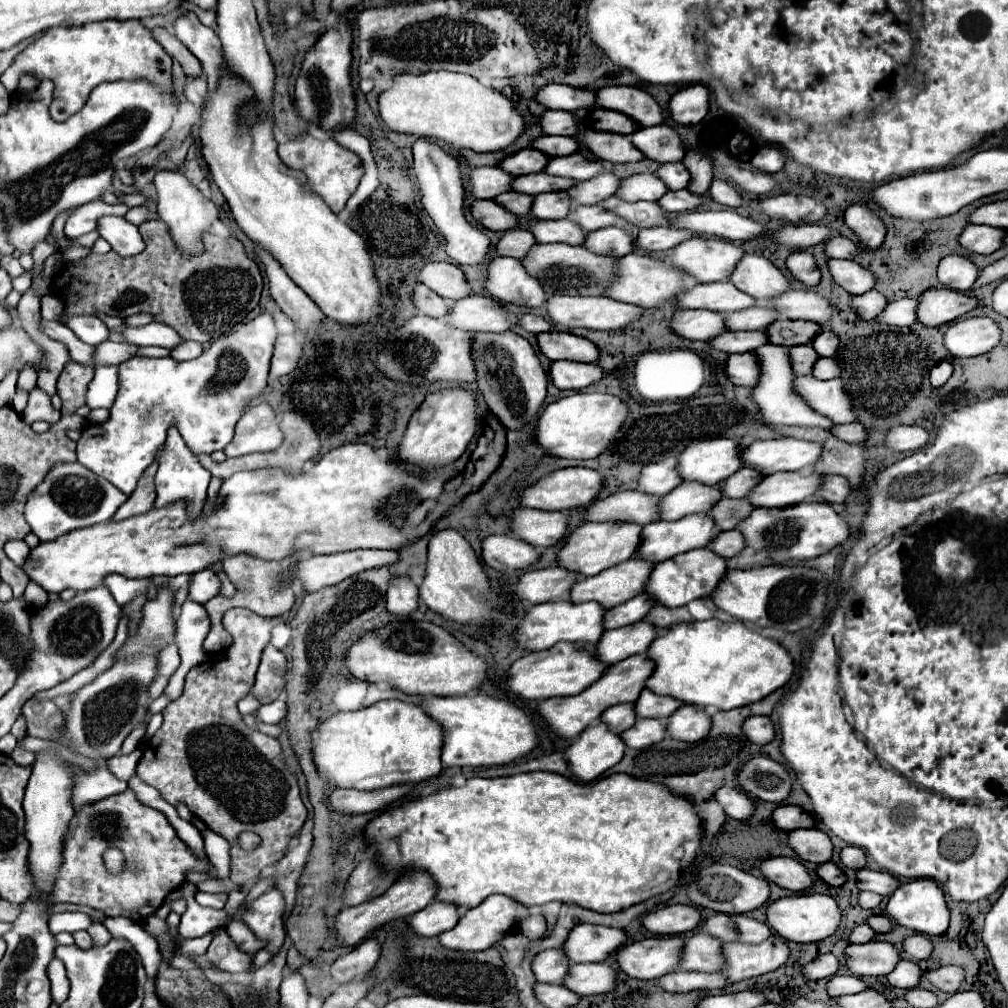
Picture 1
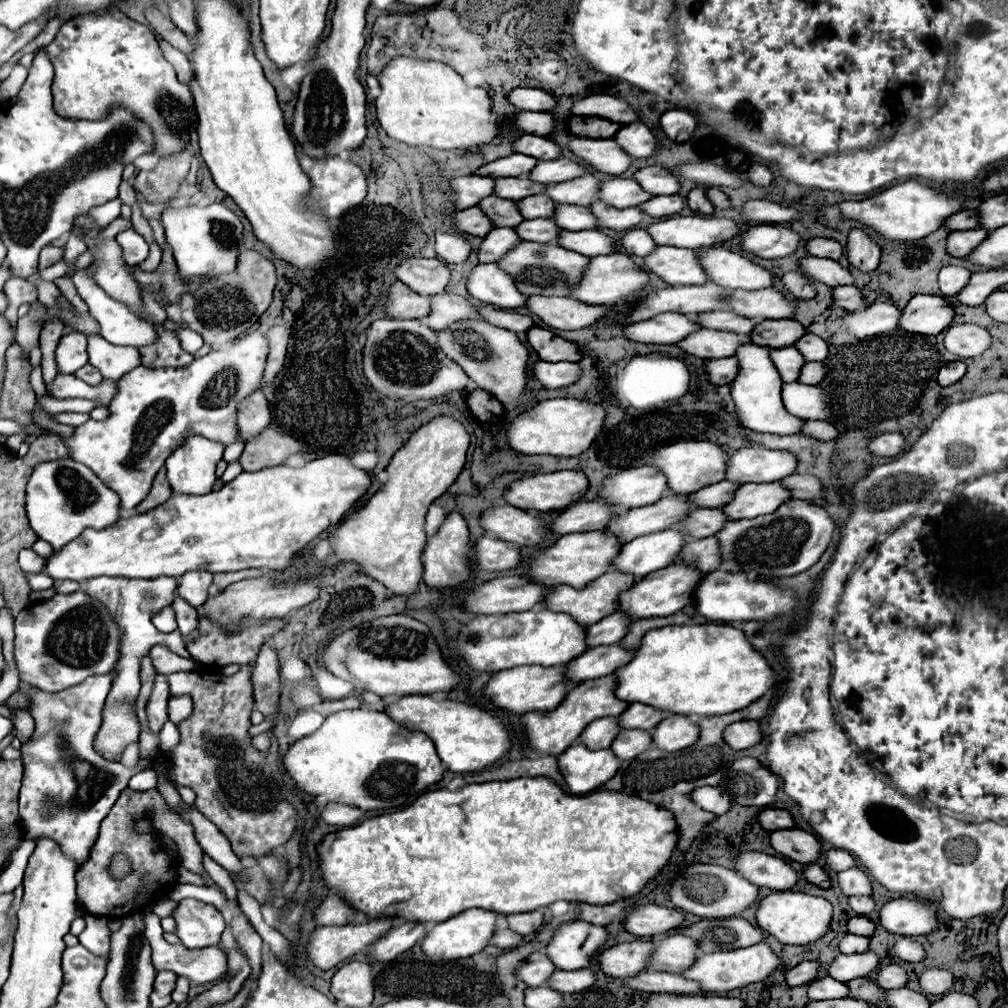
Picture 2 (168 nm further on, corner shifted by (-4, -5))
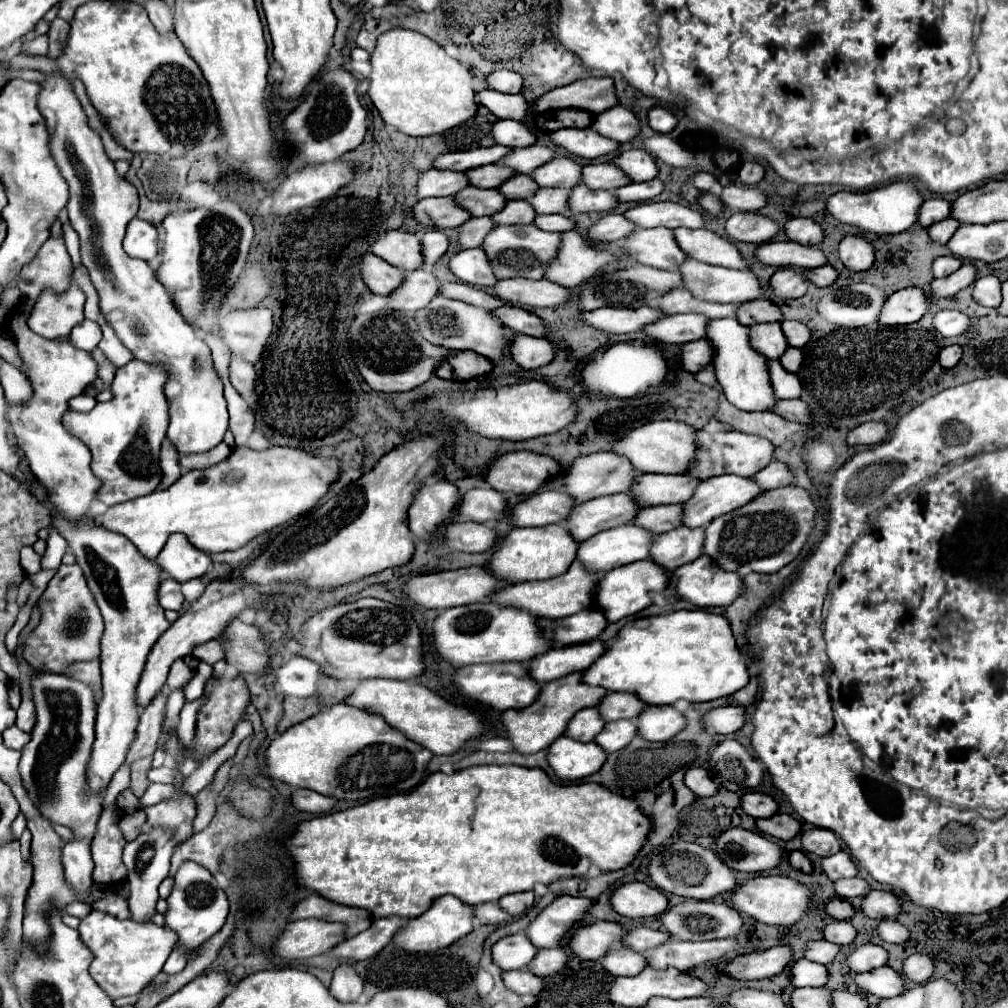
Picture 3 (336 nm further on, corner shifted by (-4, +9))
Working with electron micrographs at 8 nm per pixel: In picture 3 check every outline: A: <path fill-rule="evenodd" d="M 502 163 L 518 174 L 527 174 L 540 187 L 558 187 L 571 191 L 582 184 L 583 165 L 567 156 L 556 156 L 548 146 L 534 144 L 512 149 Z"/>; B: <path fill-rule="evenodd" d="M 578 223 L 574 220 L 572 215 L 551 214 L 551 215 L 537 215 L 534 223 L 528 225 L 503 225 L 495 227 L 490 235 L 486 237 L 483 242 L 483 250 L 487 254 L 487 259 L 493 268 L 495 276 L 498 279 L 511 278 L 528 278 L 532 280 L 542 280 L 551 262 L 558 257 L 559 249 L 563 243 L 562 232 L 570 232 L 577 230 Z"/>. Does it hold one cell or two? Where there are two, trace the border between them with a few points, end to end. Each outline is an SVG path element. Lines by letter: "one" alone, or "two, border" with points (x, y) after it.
A: two, border (556, 157), (553, 157), (527, 174)
B: two, border (534, 222), (540, 229), (561, 233)

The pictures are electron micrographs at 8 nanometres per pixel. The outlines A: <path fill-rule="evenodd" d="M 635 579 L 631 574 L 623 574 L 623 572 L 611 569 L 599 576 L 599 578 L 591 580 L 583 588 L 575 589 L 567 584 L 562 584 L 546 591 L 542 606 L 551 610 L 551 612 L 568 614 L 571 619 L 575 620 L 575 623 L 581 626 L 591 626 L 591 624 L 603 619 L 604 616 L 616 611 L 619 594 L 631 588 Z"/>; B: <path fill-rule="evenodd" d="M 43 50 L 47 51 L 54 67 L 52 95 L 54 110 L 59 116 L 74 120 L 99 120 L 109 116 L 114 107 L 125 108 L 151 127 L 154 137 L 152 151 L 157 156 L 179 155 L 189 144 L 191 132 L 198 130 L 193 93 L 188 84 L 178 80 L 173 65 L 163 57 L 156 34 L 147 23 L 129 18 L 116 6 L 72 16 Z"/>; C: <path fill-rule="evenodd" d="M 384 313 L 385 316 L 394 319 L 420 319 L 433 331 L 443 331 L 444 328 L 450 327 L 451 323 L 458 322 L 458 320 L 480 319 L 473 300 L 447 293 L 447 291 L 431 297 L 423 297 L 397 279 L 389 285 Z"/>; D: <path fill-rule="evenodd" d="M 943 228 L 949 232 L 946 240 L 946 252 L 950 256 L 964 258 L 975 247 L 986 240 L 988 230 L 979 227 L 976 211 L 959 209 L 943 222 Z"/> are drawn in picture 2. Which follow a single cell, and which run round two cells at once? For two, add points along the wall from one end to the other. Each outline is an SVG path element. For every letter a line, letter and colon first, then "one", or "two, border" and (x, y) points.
A: one
B: one
C: two, border (429, 297), (428, 314), (419, 318)
D: two, border (978, 227), (954, 230), (949, 233)

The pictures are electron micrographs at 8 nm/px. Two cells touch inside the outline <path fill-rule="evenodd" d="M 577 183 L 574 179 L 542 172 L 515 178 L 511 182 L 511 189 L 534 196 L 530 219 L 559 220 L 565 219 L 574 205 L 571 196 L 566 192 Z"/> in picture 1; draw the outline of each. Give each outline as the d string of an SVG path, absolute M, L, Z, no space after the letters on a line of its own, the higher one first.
M542 172L515 178L511 182L511 189L518 193L537 196L541 193L567 192L569 187L573 188L577 183L574 179L556 177Z
M566 192L541 193L534 196L530 219L532 220L559 220L565 219L570 208L573 207L571 196Z

